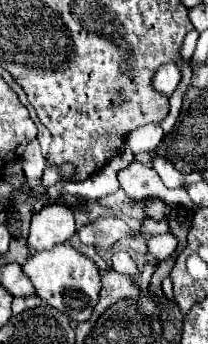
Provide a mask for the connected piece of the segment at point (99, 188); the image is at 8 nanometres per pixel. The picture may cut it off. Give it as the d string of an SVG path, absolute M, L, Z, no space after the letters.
M126 144L116 158L112 158L98 174L90 176L88 180L84 180L84 182L80 182L80 184L58 182L56 186L50 186L50 188L48 188L50 202L60 200L60 194L62 194L62 192L68 192L68 194L72 194L72 196L86 196L86 198L102 198L102 196L114 194L114 192L120 188L120 184L118 184L118 180L116 180L118 170L122 170L124 166L128 166L132 160L134 160L134 154L132 154L130 146Z

